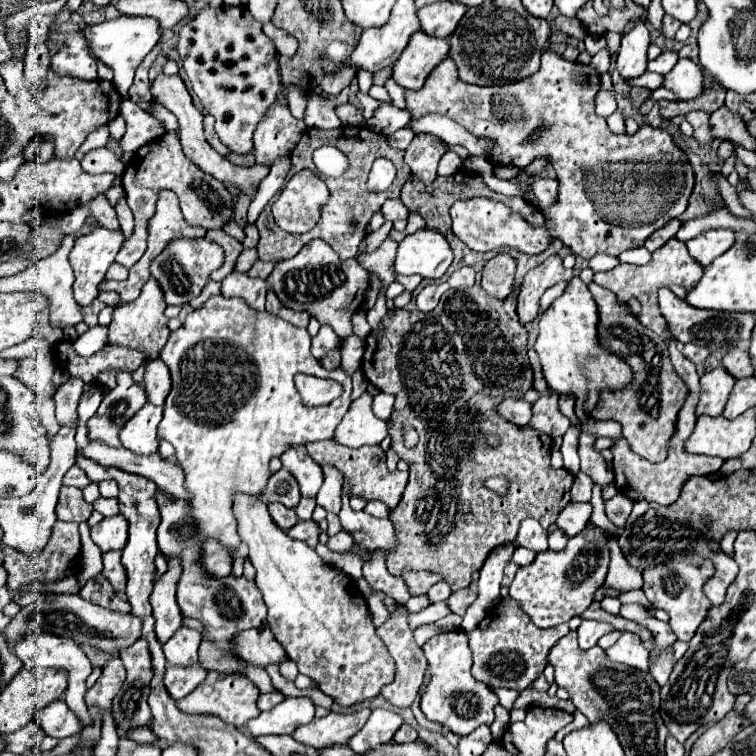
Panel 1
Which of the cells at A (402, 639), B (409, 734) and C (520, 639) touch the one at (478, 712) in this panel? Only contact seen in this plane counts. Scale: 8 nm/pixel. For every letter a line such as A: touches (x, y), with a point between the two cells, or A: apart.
A: touches (424, 656)
B: apart
C: touches (472, 663)

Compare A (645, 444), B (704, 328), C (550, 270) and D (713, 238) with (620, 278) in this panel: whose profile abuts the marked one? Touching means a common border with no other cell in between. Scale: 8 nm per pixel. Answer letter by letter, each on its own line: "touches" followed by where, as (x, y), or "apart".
A: touches (611, 291)
B: touches (658, 302)
C: apart
D: touches (692, 257)

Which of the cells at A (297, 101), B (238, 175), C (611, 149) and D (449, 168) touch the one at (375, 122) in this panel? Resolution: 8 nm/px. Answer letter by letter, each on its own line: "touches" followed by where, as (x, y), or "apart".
A: apart
B: apart
C: touches (409, 112)
D: apart

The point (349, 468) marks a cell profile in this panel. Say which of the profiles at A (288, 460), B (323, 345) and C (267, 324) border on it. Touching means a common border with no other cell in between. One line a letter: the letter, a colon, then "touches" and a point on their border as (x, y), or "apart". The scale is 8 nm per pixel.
A: touches (312, 459)
B: apart
C: touches (319, 440)

